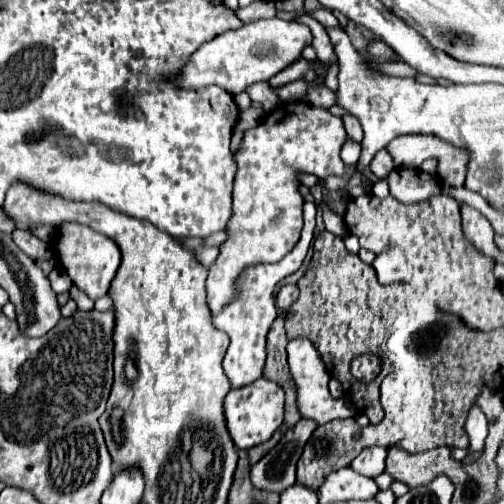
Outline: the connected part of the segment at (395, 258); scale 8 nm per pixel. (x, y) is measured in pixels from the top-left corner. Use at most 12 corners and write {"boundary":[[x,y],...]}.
{"boundary":[[398,246],[372,262],[382,284],[410,280],[408,262]]}

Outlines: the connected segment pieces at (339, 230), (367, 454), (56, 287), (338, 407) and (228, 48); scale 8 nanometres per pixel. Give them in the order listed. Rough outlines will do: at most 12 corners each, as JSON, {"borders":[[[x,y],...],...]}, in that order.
{"borders":[[[322,206],[322,220],[328,232],[346,234],[344,220],[328,206]],[[386,448],[362,450],[352,468],[376,478],[386,470]],[[60,268],[48,274],[56,294],[68,292],[70,278]],[[308,338],[288,342],[302,416],[328,424],[354,418],[348,396],[334,400],[330,374]],[[270,18],[200,46],[178,84],[236,96],[300,60],[312,32]]]}

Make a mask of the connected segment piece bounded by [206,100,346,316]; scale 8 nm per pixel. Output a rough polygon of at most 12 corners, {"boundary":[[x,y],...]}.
{"boundary":[[278,104],[246,130],[230,238],[210,266],[214,316],[248,266],[304,224],[298,174],[344,174],[328,108]]}

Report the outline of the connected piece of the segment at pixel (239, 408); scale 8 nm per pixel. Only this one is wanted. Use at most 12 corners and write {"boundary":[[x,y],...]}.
{"boundary":[[262,376],[230,390],[228,432],[242,450],[284,422],[284,390]]}

